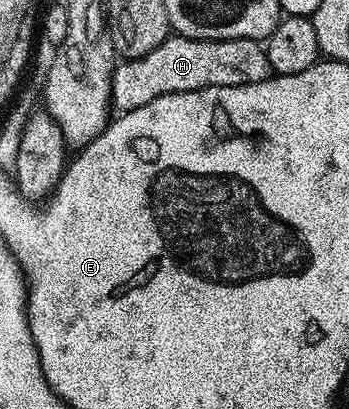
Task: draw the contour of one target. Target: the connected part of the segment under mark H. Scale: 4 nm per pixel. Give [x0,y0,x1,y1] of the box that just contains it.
[110,35,272,114]

